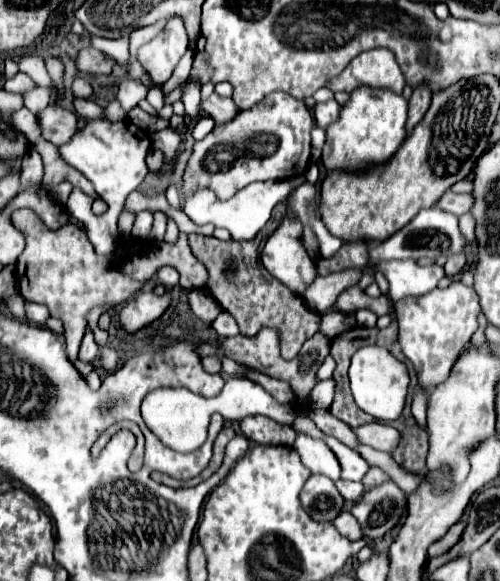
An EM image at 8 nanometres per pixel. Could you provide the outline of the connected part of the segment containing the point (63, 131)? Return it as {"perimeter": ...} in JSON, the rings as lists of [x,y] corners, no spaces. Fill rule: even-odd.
{"perimeter":[[[58,102],[56,104],[48,104],[40,114],[38,114],[38,126],[42,130],[42,138],[62,146],[66,144],[74,132],[76,132],[76,124],[78,118],[74,112],[62,108]]]}

